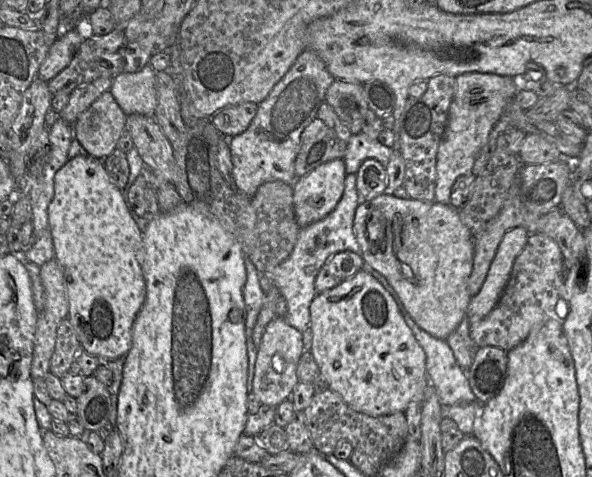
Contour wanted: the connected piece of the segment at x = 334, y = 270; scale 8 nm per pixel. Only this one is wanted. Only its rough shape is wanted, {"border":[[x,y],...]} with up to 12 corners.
{"border":[[343,251],[320,269],[317,294],[338,286],[364,267],[361,254]]}

